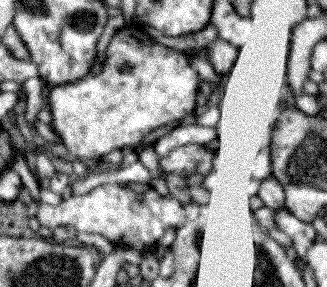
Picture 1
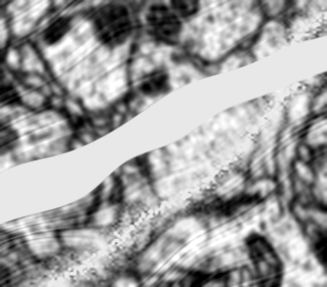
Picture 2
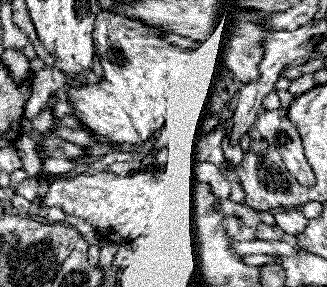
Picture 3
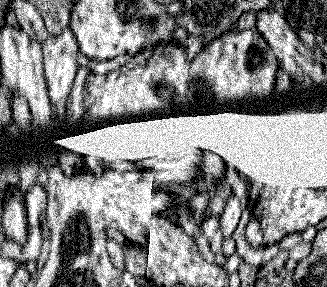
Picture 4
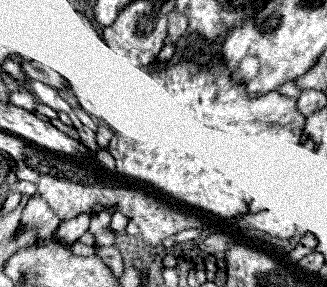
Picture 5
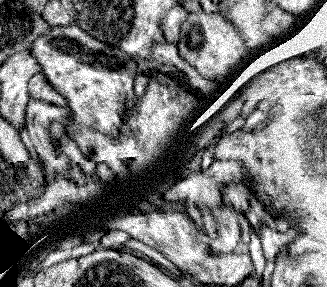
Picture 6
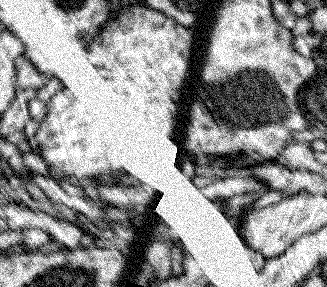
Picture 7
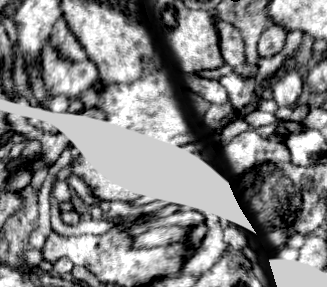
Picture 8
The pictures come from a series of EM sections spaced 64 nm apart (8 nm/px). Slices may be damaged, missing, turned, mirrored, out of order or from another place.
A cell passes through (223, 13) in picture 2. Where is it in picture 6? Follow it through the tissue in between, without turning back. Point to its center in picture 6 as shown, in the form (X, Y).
(208, 42)

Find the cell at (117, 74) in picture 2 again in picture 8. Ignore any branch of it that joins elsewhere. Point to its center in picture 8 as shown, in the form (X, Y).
(115, 17)

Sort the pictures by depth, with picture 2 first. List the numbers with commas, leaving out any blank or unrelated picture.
2, 3, 4, 1, 8, 6, 7, 5

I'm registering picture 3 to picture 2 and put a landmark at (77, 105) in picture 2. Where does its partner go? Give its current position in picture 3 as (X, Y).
(56, 64)

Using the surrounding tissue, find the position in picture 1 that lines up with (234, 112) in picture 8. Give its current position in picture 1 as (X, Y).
(220, 78)

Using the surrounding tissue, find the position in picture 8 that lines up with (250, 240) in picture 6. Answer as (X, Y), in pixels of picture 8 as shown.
(185, 245)

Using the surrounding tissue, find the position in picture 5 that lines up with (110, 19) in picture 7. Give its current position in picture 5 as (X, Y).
(211, 54)

